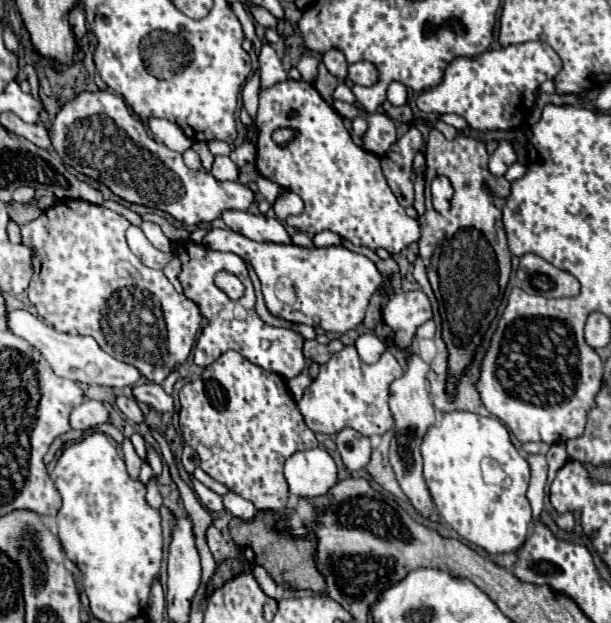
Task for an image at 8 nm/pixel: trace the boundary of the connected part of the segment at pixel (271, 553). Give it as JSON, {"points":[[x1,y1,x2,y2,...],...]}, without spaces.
{"points":[[267,511,257,513,251,523,233,517,229,521,229,533,237,547,237,553,245,547,251,547,255,553,255,563,261,565,277,585,283,585,283,587,289,585,289,589,311,589,315,593,325,593,323,577,317,573,317,567,315,567,315,539,313,537,293,539,287,533,275,531,275,523,277,523,277,517,273,517]]}

